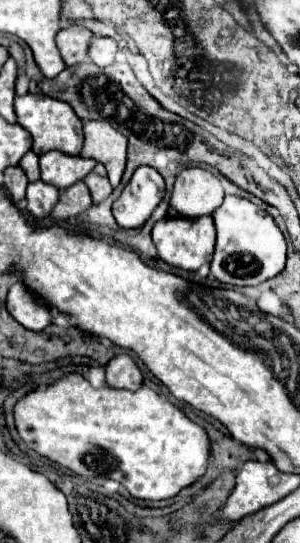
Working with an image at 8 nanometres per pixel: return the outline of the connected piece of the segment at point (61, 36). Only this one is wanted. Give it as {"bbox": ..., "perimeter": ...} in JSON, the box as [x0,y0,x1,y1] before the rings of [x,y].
{"bbox":[56,24,94,66],"perimeter":[[[72,24],[72,26],[58,32],[56,44],[58,44],[58,50],[60,50],[62,60],[64,60],[66,66],[80,64],[80,62],[84,62],[88,58],[86,48],[88,48],[88,40],[92,36],[94,34],[88,28],[78,26],[78,24]]]}

